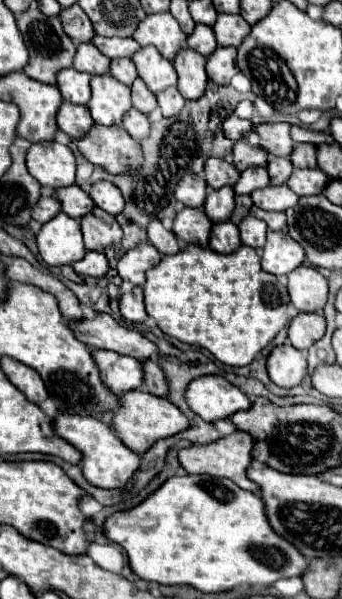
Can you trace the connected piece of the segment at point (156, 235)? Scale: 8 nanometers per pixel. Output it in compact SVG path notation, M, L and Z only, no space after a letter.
M152 219L148 225L148 239L150 243L162 253L162 255L174 255L180 251L178 239L172 231L164 229L164 225L158 219Z

